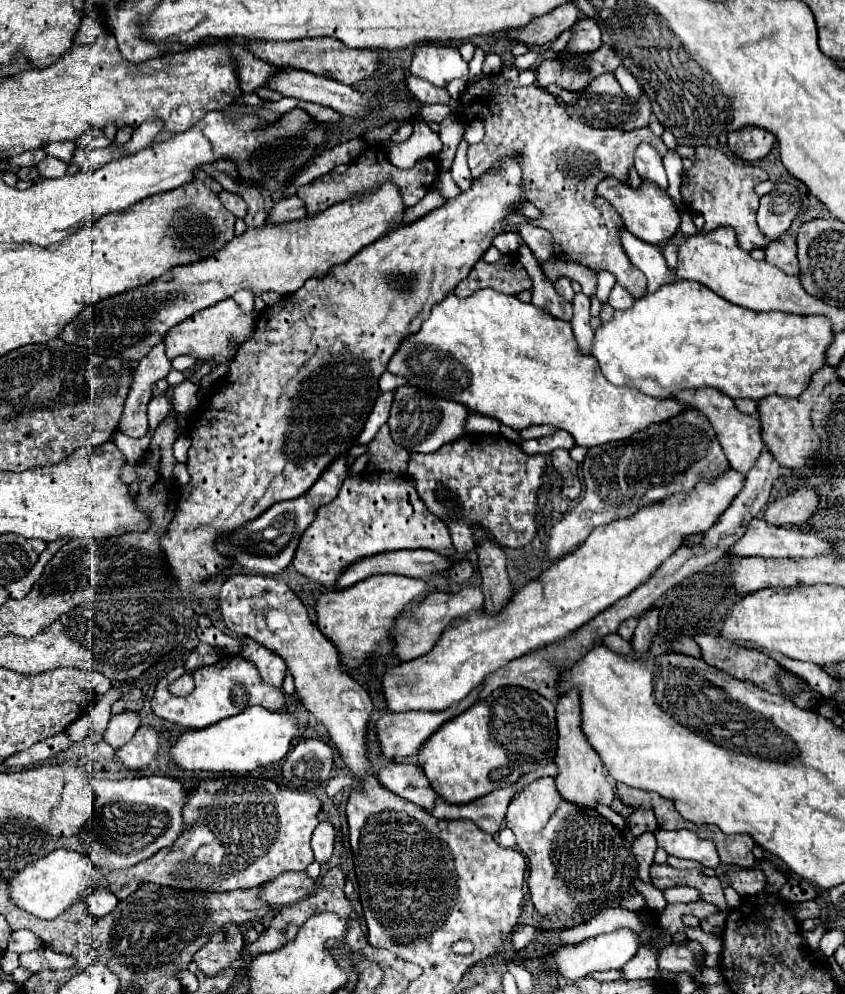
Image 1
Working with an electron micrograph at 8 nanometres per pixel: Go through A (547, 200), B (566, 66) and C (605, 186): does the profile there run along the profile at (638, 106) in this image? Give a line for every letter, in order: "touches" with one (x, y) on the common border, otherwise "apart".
A: touches (600, 127)
B: touches (578, 90)
C: apart

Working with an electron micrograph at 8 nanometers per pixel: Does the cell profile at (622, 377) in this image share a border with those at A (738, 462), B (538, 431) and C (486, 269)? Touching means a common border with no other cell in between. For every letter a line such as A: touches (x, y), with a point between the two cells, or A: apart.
A: touches (703, 386)
B: apart
C: apart

